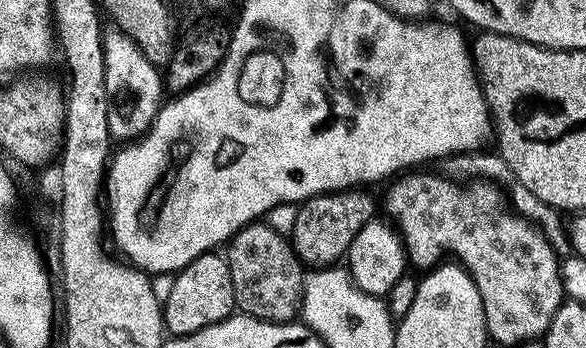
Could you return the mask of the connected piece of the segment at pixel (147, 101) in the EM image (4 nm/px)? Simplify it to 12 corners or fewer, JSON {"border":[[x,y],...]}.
{"border":[[118,27],[103,31],[108,130],[150,131],[164,76]]}

